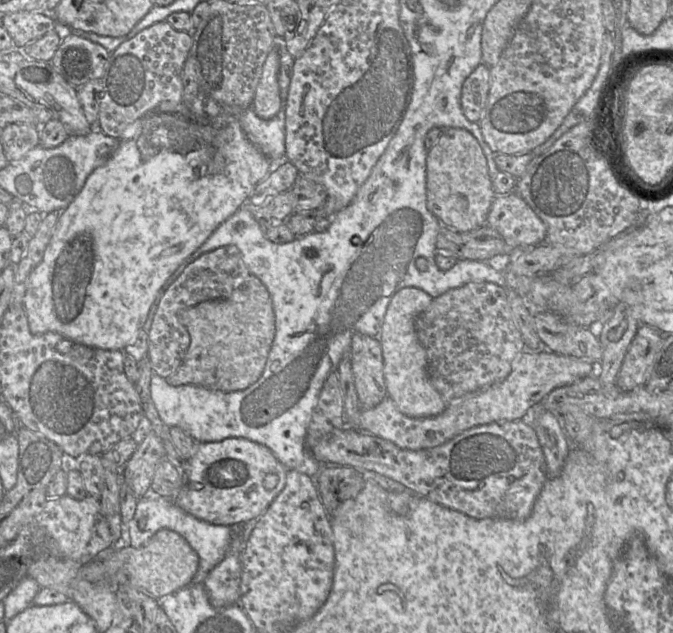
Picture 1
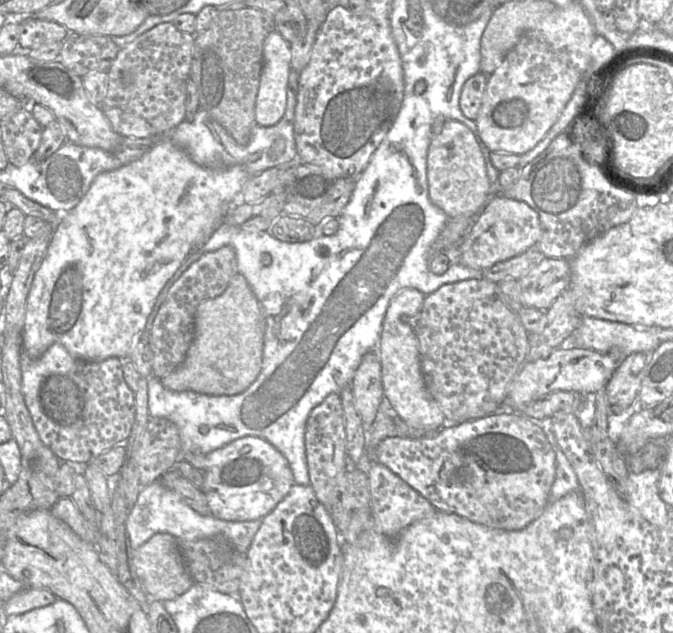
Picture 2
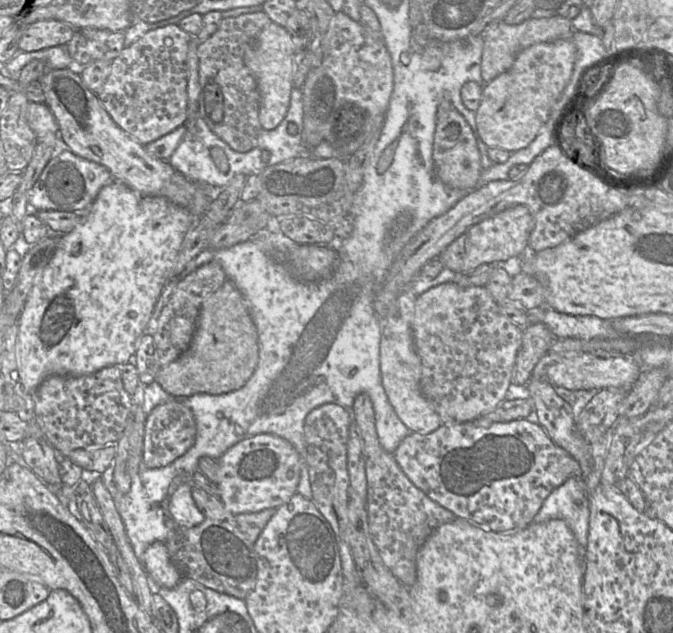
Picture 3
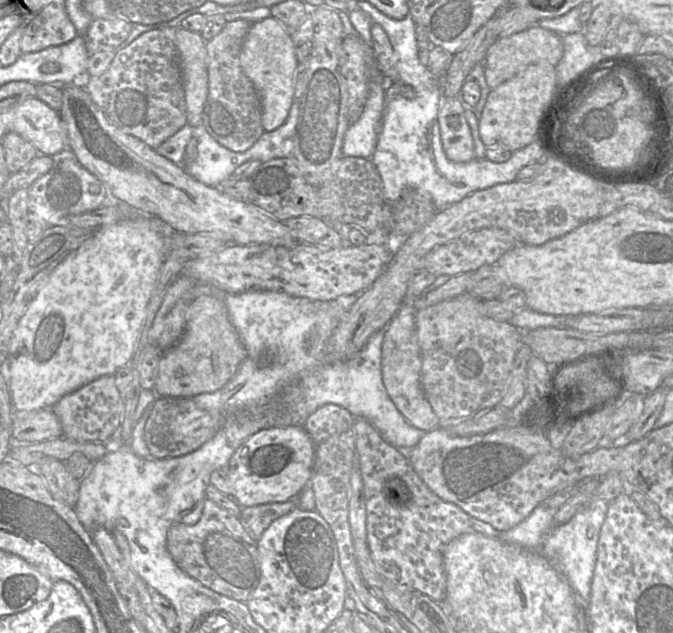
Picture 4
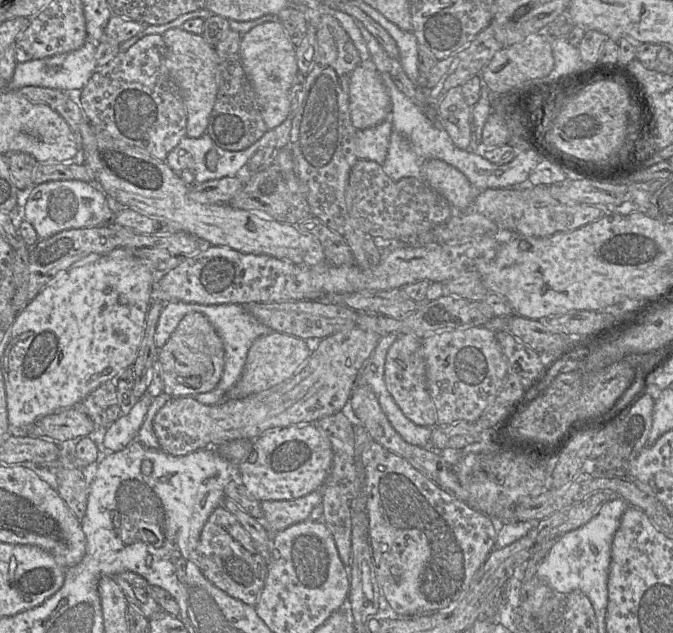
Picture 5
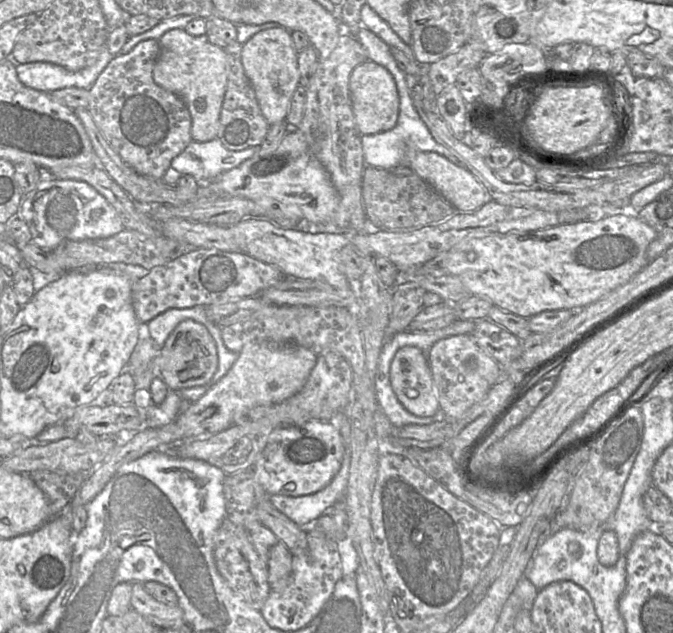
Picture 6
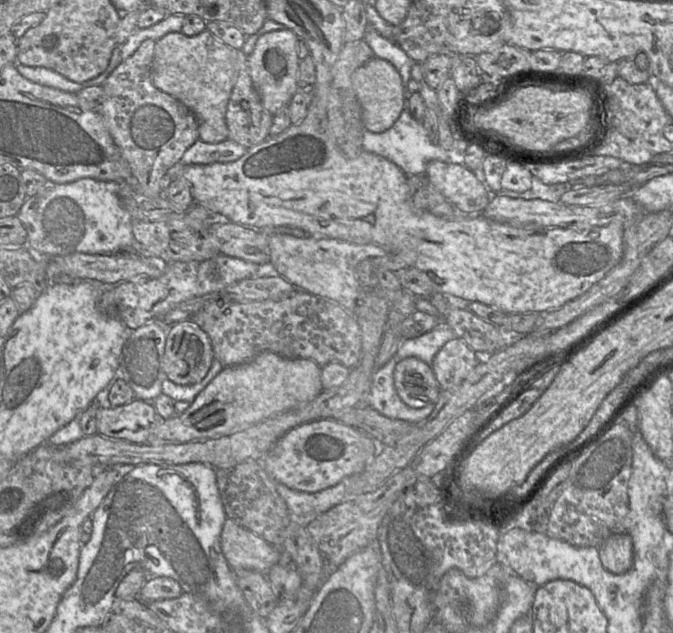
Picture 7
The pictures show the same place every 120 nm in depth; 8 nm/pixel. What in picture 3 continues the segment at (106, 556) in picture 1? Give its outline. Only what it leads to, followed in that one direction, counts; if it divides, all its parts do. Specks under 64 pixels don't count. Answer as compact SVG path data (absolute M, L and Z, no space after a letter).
M156 541L145 551L143 567L155 588L175 588L182 575L172 563L165 543Z

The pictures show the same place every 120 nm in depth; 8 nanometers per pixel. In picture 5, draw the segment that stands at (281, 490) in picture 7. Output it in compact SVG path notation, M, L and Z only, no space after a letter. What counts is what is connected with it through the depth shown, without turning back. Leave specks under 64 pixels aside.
M321 489L294 500L261 502L263 518L258 520L270 535L304 521L323 521Z

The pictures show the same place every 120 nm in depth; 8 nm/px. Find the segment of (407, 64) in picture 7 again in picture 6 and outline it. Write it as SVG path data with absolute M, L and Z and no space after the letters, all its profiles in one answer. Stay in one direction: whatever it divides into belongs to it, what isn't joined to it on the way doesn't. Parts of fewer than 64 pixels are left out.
M362 26L357 31L356 38L365 48L368 60L385 67L393 76L397 90L403 92L403 84L407 85L406 73L397 65L397 62L391 53L390 46L365 26Z

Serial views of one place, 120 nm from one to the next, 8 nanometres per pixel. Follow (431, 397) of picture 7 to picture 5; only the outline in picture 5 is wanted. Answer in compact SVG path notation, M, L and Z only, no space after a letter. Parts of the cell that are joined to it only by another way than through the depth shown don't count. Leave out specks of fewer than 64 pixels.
M397 334L385 359L384 381L388 392L407 419L419 426L435 427L437 411L427 390L426 364L422 339L409 334Z

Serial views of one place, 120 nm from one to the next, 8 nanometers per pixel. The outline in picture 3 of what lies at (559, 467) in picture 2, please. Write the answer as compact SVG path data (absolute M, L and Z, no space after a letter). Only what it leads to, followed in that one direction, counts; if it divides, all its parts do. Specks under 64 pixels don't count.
M571 477L553 489L531 523L563 520L574 534L582 552L589 530L589 495L580 477Z

